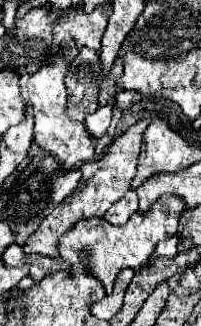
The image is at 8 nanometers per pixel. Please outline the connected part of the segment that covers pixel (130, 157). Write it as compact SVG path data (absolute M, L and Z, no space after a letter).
M144 118L144 120L138 120L134 126L130 126L120 138L116 138L112 142L112 146L108 148L108 152L96 160L96 162L86 162L82 166L82 180L78 184L78 188L38 226L38 230L26 240L24 244L24 252L26 254L32 254L32 252L38 252L38 254L46 254L46 256L58 256L58 238L68 232L78 220L82 218L92 218L92 216L104 216L104 212L116 202L120 200L128 190L130 190L130 184L132 184L132 178L136 174L136 160L138 160L138 154L140 154L140 142L142 142L142 132L148 128L152 120L150 118Z

